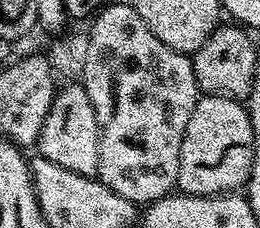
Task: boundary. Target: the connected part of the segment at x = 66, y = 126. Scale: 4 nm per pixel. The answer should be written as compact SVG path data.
M80 82L73 83L54 94L51 109L43 121L35 147L40 158L51 161L71 173L97 175L99 169L99 137L101 130L97 124L97 114Z

